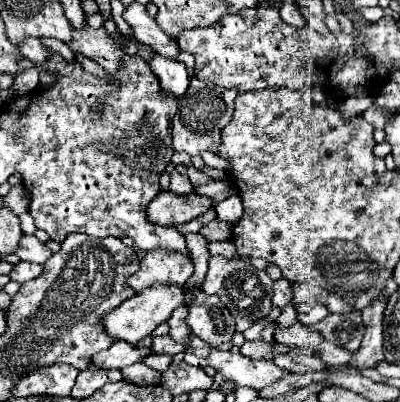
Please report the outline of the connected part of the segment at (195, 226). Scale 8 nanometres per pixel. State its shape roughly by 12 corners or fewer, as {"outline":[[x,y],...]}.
{"outline":[[216,211],[208,213],[184,223],[176,225],[180,235],[198,233],[200,227],[208,221],[216,219]]}

